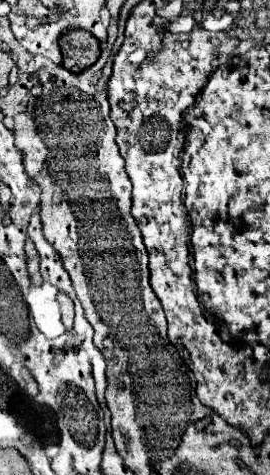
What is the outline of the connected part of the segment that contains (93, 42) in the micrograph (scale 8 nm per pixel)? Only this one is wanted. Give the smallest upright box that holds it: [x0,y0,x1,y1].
[61,29,99,73]

